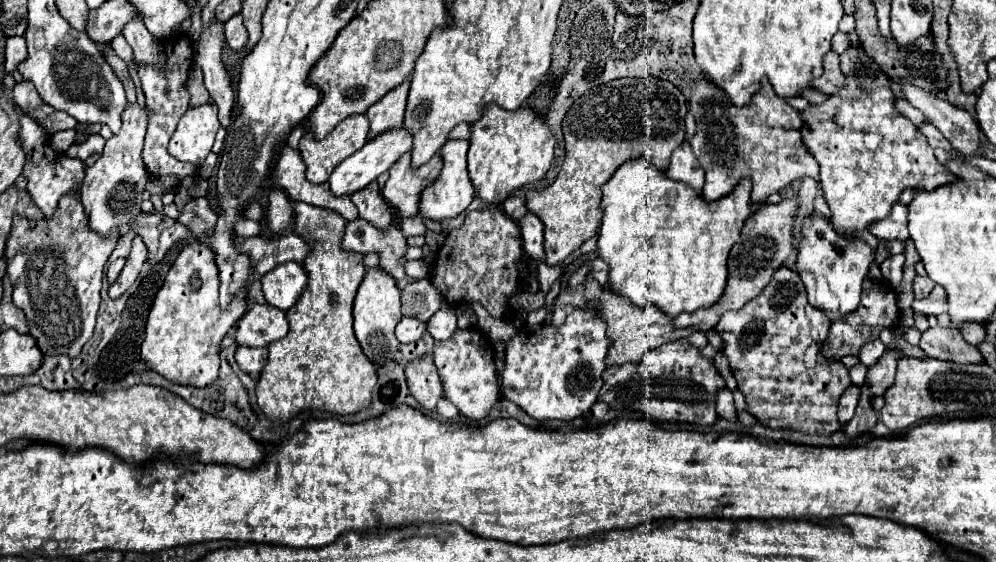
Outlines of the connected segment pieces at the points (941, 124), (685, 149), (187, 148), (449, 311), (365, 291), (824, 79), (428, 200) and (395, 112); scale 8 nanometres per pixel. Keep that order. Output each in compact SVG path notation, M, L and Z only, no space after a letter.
M902 84L902 92L914 108L928 116L928 120L944 134L954 150L962 152L964 156L976 156L980 146L980 130L972 114L912 84Z
M684 142L680 148L676 148L676 152L672 152L666 174L672 180L680 180L680 182L692 186L696 192L702 192L704 168L700 168L700 162L692 154L692 148L688 142Z
M210 102L188 108L176 126L176 132L172 134L168 152L176 160L202 164L210 154L216 132L220 128L216 112L218 108Z
M444 304L428 322L426 330L434 340L448 340L456 330L456 312L452 306Z
M368 268L364 274L364 280L360 284L360 290L354 298L354 334L360 342L364 354L372 360L374 366L382 366L384 362L396 360L398 356L398 340L394 336L394 326L402 318L400 314L400 290L396 286L396 280L380 270L380 268Z
M834 50L824 56L824 74L812 82L812 88L822 94L836 94L844 86L844 74L840 72L840 60Z
M448 140L442 146L442 160L444 166L436 178L436 182L432 182L420 198L420 216L422 218L430 218L430 220L446 220L452 216L458 216L460 212L464 212L472 198L474 198L474 188L466 170L466 152L468 152L468 142L466 140Z
M404 80L404 84L400 84L398 88L388 92L388 96L380 98L376 104L368 108L366 116L370 120L370 138L378 136L384 130L402 126L408 88L410 88L410 80Z

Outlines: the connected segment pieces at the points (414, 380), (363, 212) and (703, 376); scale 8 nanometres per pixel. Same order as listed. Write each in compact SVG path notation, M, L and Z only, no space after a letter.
M422 356L418 360L412 360L406 366L406 380L410 394L426 408L434 410L436 402L442 398L442 382L436 372L436 366L432 362L432 356Z
M376 182L368 184L360 192L354 192L350 198L352 198L354 206L358 208L360 218L364 218L366 222L370 222L376 228L388 228L390 226L390 222L392 222L390 204L378 192Z
M684 338L648 350L638 364L608 366L602 378L604 386L598 400L604 400L612 410L642 410L656 422L690 422L702 426L716 422L716 392L726 386L712 360L700 356Z

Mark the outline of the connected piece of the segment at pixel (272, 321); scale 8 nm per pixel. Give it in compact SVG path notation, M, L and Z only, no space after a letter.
M254 304L234 326L234 340L242 346L268 346L286 334L286 314L270 304Z

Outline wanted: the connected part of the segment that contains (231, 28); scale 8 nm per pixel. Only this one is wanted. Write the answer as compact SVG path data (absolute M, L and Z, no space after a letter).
M236 14L232 16L228 22L224 22L224 28L226 28L226 42L232 50L242 50L246 40L248 40L248 32L242 24L242 16Z

